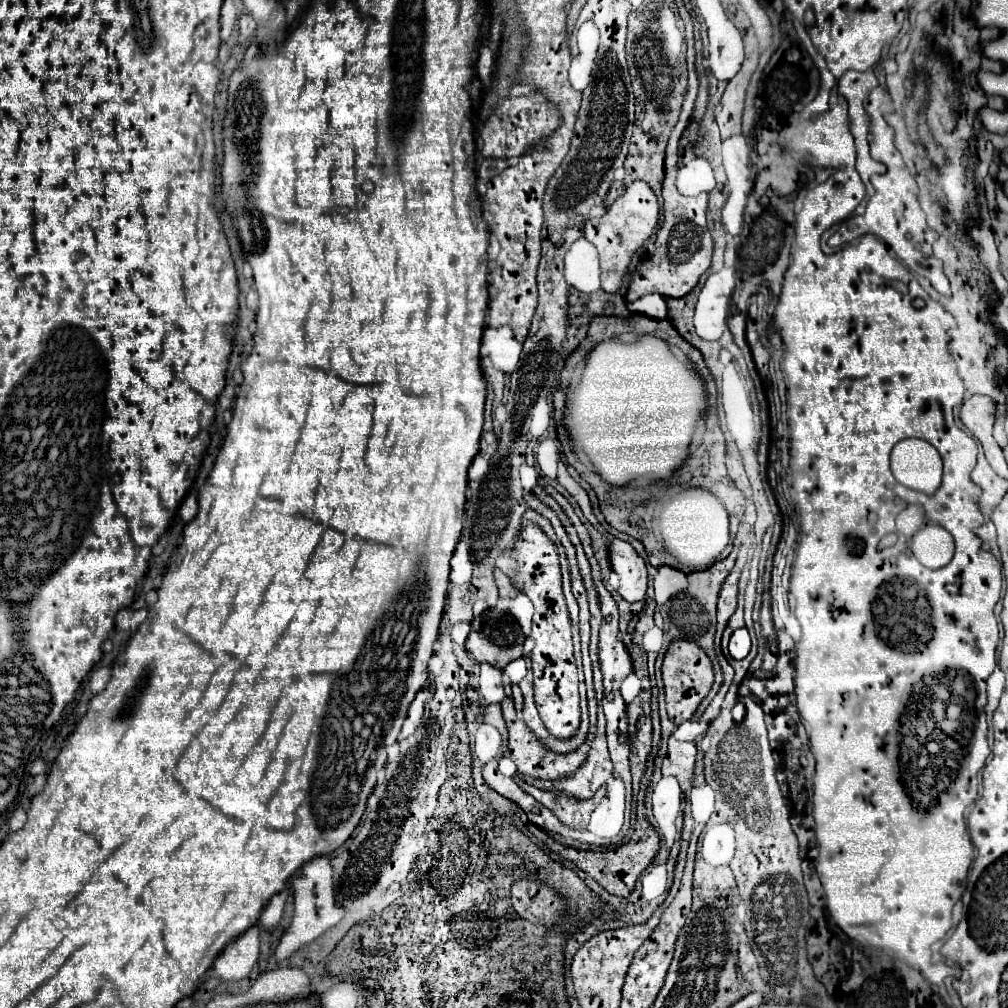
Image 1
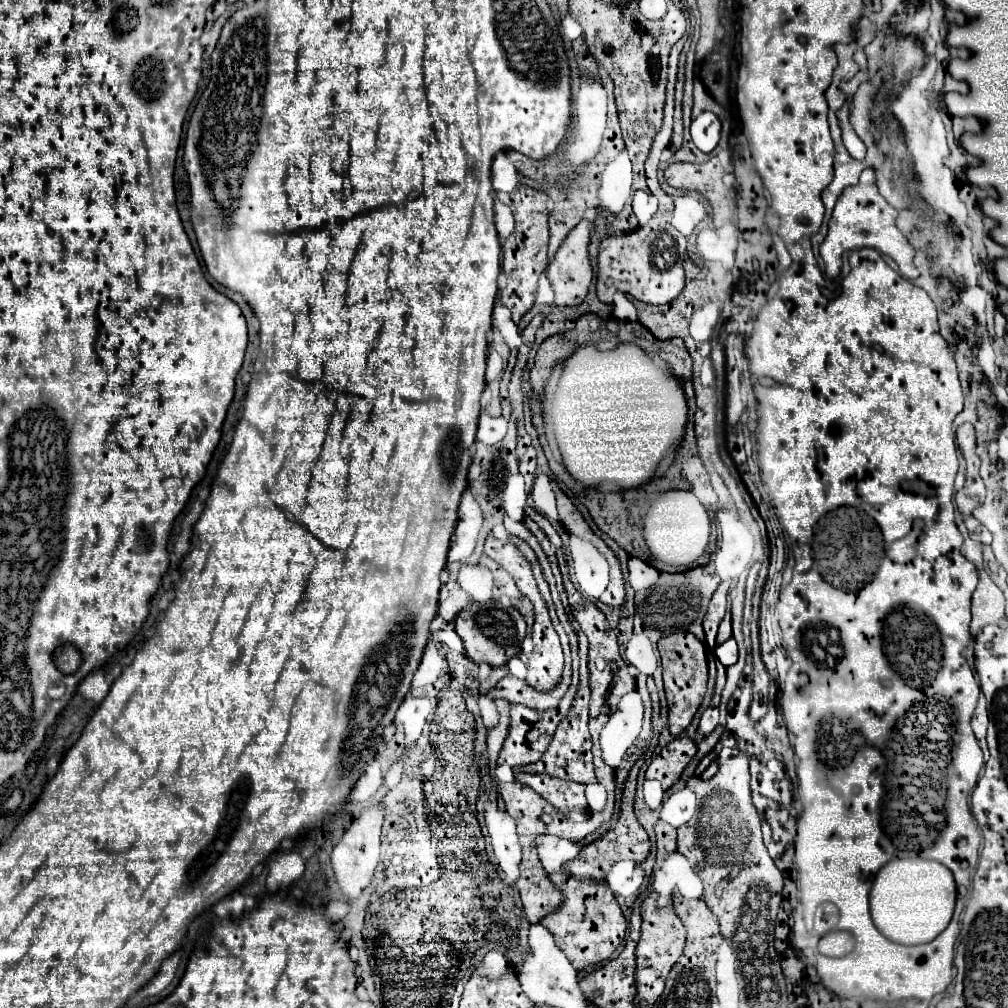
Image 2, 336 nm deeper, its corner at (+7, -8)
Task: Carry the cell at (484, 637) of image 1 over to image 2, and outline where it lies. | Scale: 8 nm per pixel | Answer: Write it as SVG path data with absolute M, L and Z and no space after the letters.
M474 603L468 609L460 611L456 617L456 633L464 641L466 655L472 657L476 663L488 663L492 667L508 663L508 659L520 651L520 645L526 635L524 633L526 627L522 625L526 625L526 621L516 607L498 609L490 603Z

